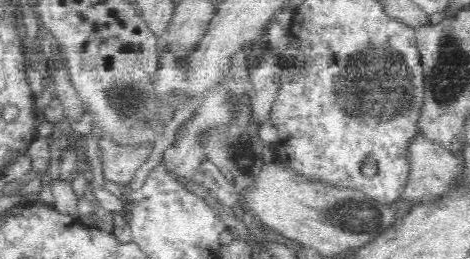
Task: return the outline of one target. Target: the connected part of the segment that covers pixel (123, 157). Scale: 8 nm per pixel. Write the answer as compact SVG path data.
M107 137L98 139L98 151L100 151L104 181L118 185L128 184L135 171L149 157L146 148L119 147Z

